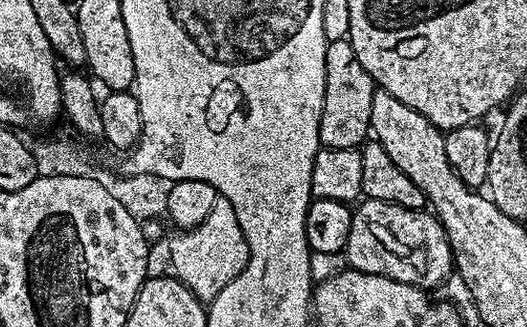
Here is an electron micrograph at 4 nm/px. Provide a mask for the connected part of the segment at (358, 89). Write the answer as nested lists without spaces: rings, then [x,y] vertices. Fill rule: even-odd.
[[[329,40],[326,50],[326,98],[322,102],[320,142],[326,148],[360,148],[369,139],[372,123],[370,105],[376,84],[366,74],[349,40]]]

